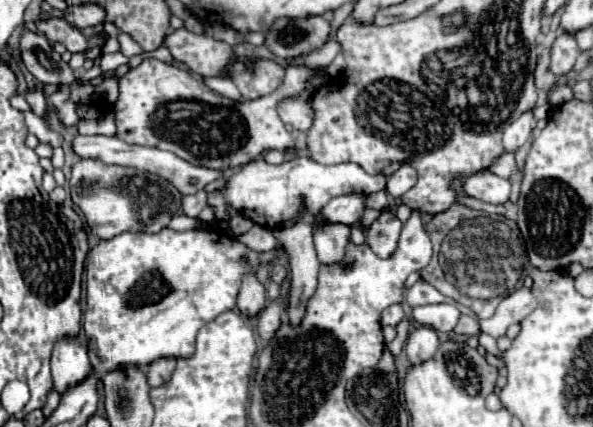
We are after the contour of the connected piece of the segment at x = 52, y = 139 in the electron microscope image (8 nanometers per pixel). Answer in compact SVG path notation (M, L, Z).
M23 112L23 116L25 116L27 130L29 130L31 134L35 134L35 136L39 138L39 142L51 144L53 148L63 144L63 138L61 138L57 132L53 132L53 130L47 126L47 122L45 122L43 118L39 118L39 116L33 114L33 112Z

